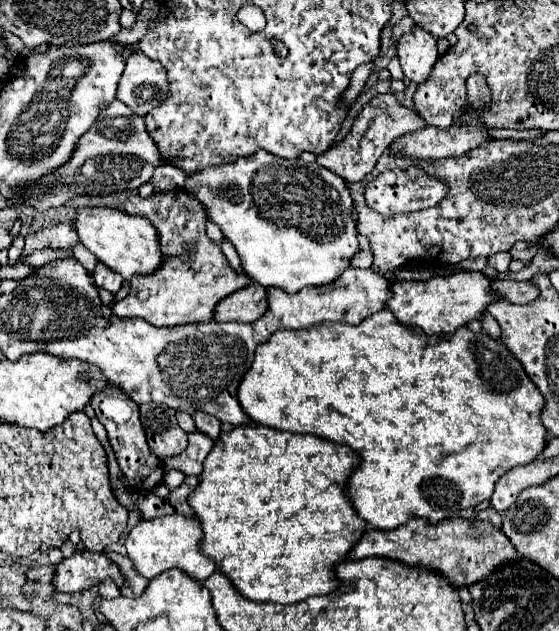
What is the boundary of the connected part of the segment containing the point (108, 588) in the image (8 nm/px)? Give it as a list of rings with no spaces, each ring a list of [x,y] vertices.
[[[104,580],[98,584],[98,594],[102,598],[118,598],[120,596],[120,588],[114,584],[114,580]]]

